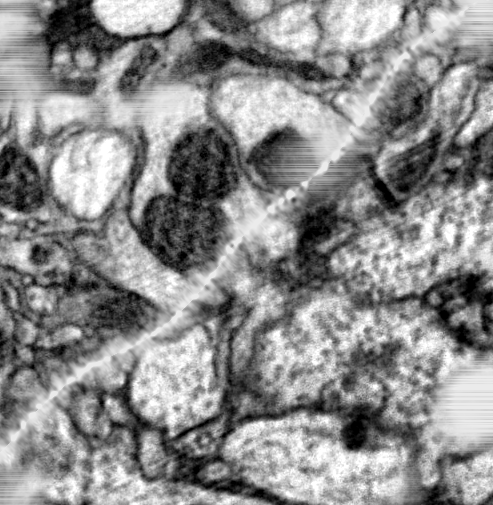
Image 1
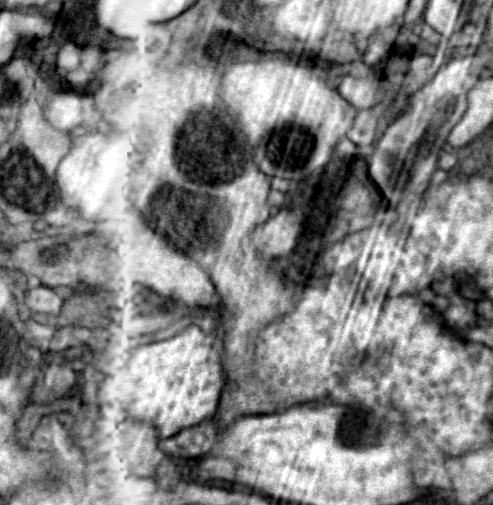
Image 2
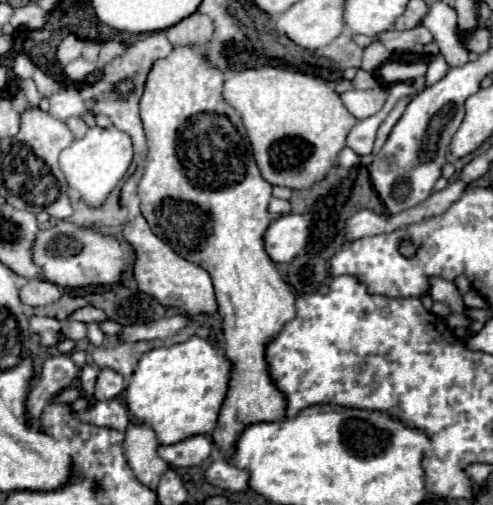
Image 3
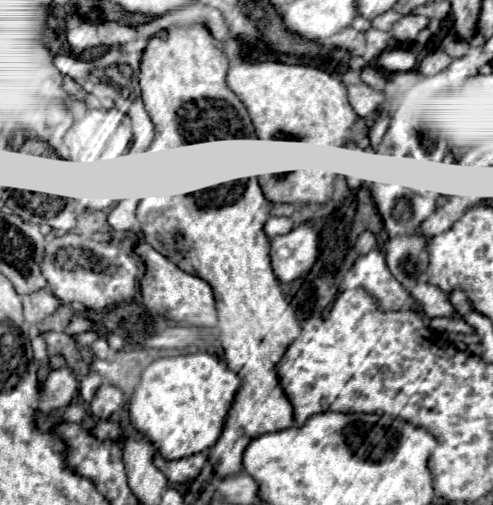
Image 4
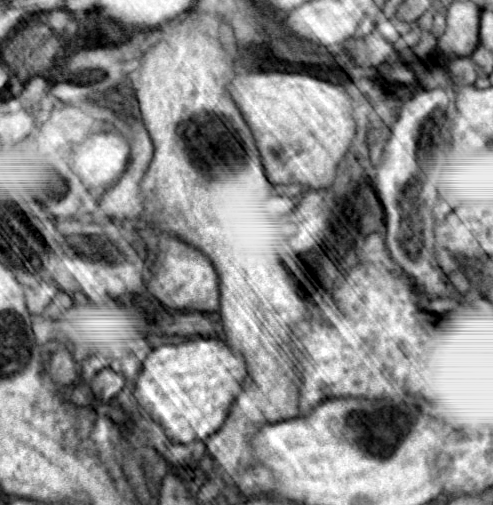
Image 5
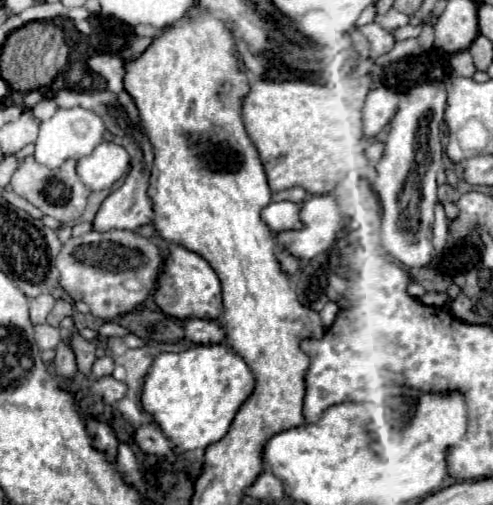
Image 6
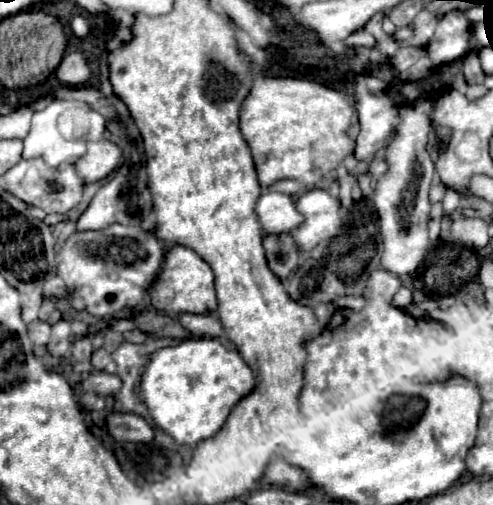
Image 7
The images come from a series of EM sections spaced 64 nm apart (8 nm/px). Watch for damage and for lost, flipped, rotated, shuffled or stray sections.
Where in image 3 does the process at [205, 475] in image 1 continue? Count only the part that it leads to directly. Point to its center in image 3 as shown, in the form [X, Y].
[222, 474]

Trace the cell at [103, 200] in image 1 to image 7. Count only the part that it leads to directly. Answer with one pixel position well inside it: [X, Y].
[103, 156]

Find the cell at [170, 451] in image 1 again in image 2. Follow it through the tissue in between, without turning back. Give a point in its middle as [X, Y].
[166, 474]

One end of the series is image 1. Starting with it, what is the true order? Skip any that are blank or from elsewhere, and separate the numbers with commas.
1, 2, 3, 4, 5, 6, 7

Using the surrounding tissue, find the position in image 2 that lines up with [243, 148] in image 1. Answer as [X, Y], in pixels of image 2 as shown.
[249, 135]

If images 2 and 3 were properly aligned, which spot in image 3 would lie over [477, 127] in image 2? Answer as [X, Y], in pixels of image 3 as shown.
[477, 134]

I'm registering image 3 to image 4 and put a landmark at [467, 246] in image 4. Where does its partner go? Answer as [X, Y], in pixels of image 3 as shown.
[468, 229]

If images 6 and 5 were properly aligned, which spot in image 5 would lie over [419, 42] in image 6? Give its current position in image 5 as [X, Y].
[420, 50]

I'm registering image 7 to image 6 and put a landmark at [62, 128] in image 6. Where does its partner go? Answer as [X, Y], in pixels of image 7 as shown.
[55, 123]

